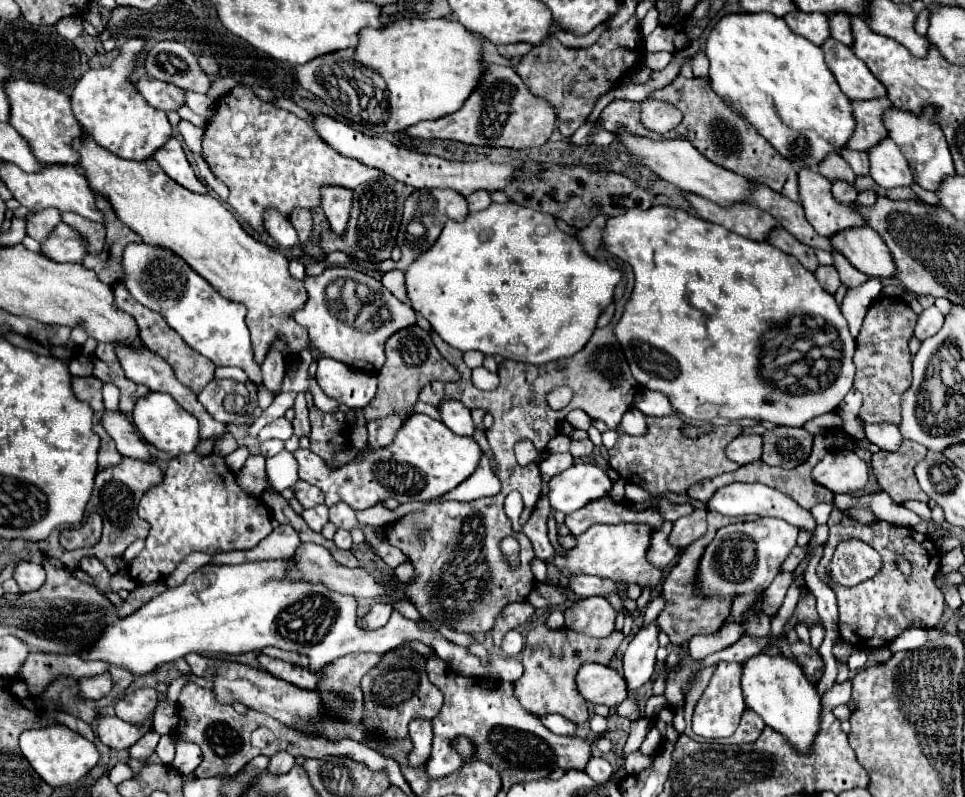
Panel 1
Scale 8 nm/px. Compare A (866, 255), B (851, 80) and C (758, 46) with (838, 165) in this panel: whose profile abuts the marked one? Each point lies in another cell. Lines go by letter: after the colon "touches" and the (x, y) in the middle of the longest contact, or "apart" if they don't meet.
A: apart
B: apart
C: touches (825, 158)

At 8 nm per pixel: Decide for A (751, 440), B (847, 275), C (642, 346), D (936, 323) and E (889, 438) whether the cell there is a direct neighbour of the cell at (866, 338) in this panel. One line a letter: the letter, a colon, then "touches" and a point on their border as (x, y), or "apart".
A: apart
B: apart
C: touches (854, 363)
D: touches (915, 324)
E: touches (882, 422)

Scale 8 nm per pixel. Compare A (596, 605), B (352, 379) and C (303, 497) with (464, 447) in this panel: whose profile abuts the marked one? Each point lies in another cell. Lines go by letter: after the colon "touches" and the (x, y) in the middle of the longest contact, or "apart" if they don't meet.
A: apart
B: apart
C: touches (316, 486)

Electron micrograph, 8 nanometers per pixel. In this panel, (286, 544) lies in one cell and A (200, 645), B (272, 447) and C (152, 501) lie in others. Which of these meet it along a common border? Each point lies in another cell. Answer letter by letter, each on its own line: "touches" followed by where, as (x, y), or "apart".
A: touches (250, 561)
B: apart
C: touches (246, 549)

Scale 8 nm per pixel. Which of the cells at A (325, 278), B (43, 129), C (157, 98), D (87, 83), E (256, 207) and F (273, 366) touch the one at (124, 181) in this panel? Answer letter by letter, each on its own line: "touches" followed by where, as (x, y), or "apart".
A: touches (302, 325)
B: touches (77, 150)
C: apart
D: touches (114, 153)
E: touches (232, 211)
F: touches (282, 350)

